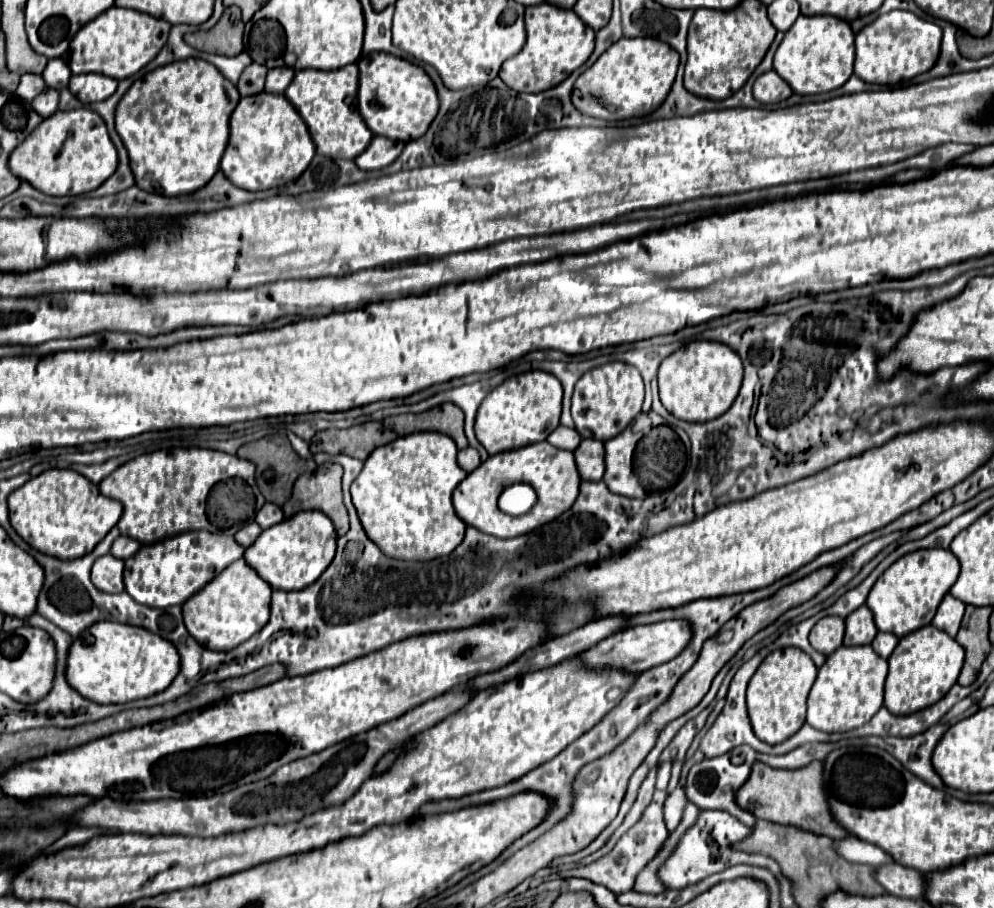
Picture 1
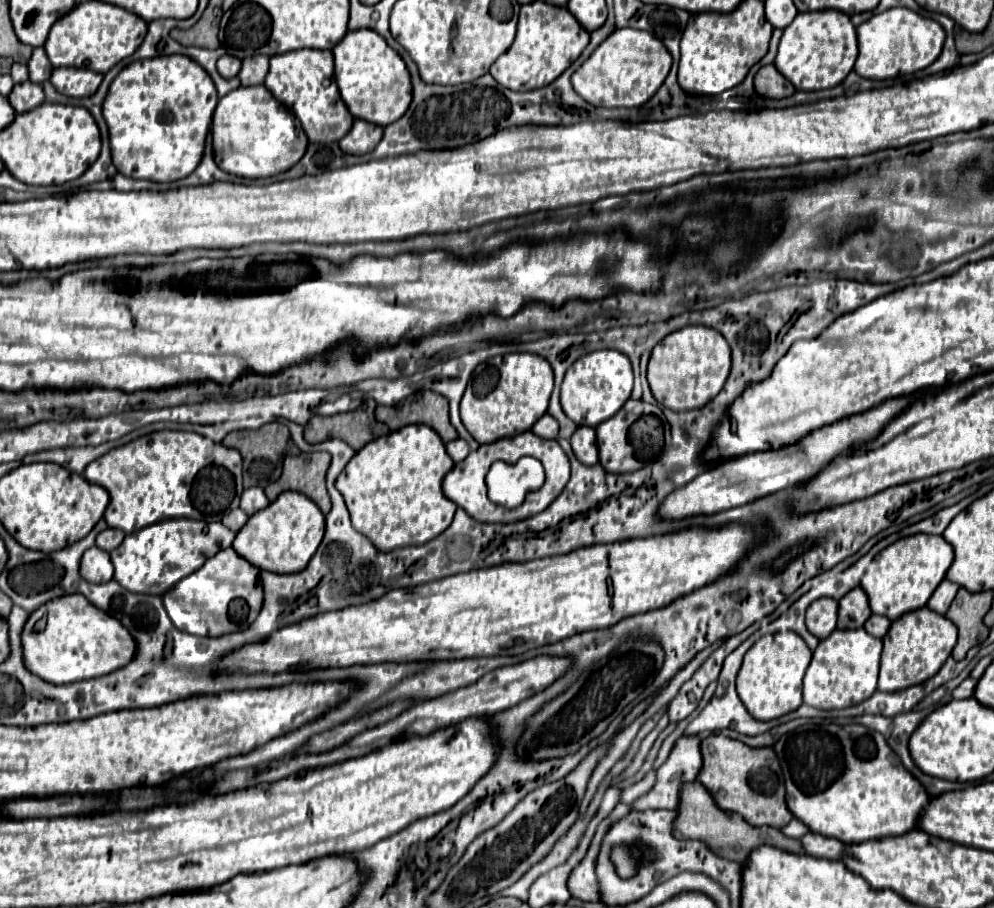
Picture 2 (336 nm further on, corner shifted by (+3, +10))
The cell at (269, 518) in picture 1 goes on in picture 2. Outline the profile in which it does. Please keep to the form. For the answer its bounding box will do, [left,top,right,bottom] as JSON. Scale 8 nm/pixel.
[240,487,268,515]

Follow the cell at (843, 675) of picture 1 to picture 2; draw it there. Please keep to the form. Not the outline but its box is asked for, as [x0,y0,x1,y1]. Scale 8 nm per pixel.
[804,629,882,709]

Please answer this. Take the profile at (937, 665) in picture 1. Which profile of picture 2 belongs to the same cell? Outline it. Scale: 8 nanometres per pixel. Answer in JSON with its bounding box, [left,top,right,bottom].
[878,607,958,693]

